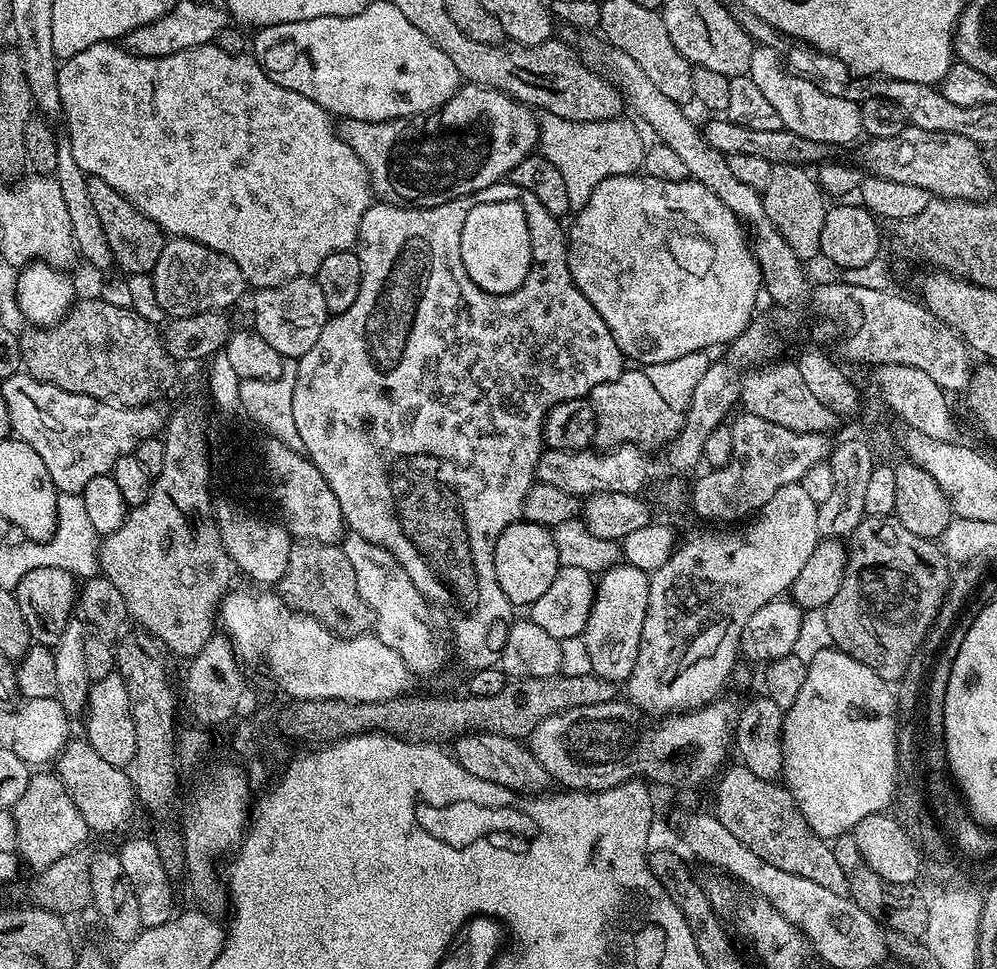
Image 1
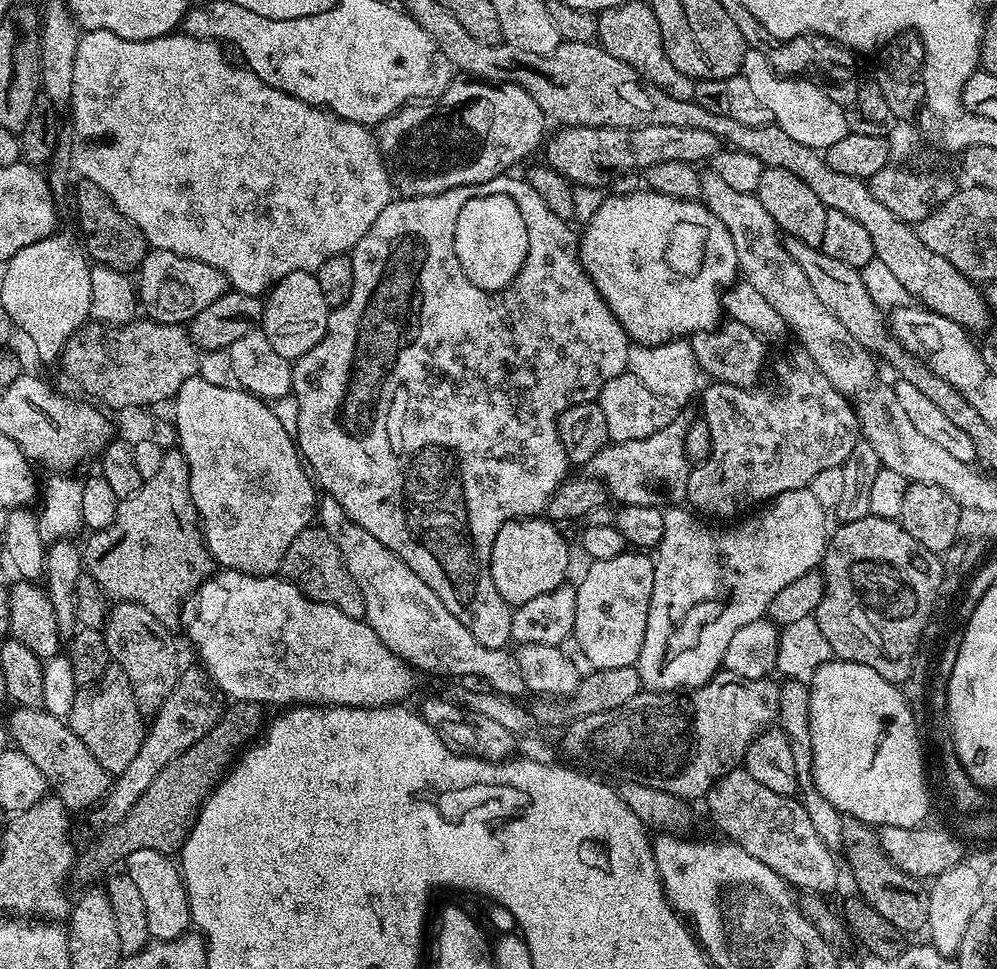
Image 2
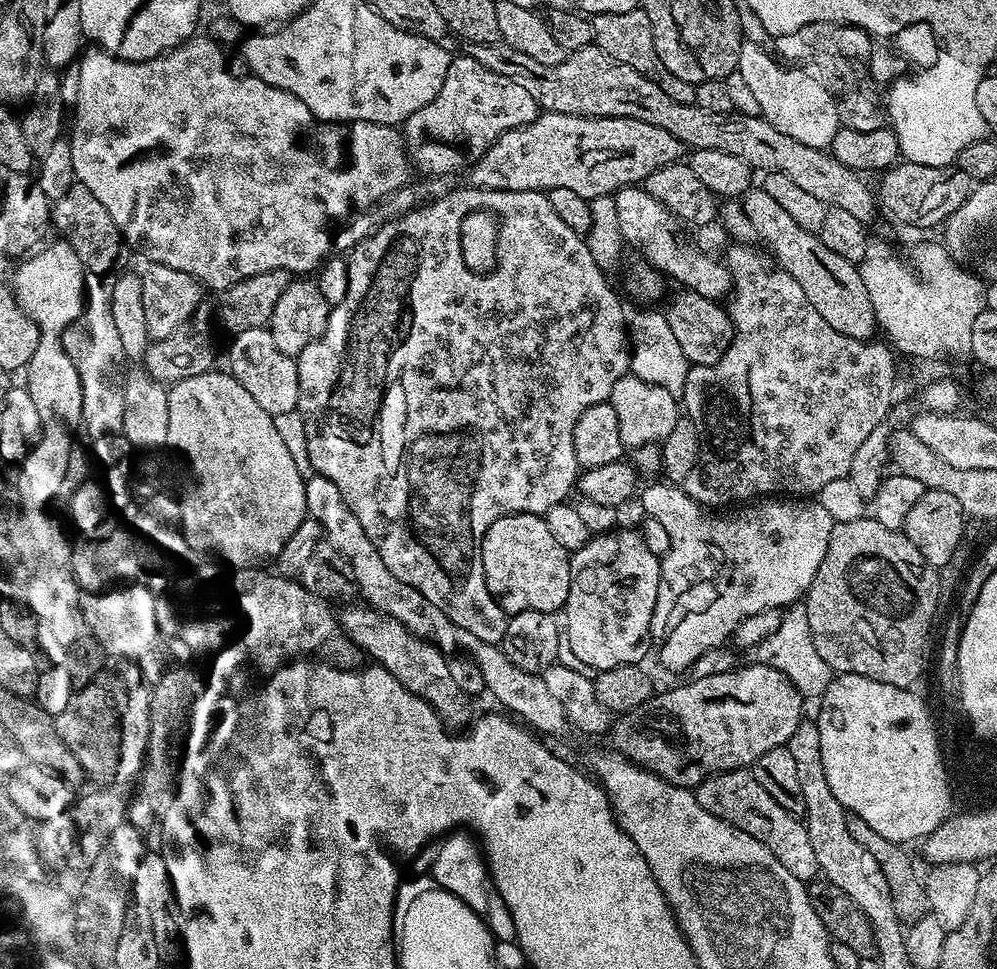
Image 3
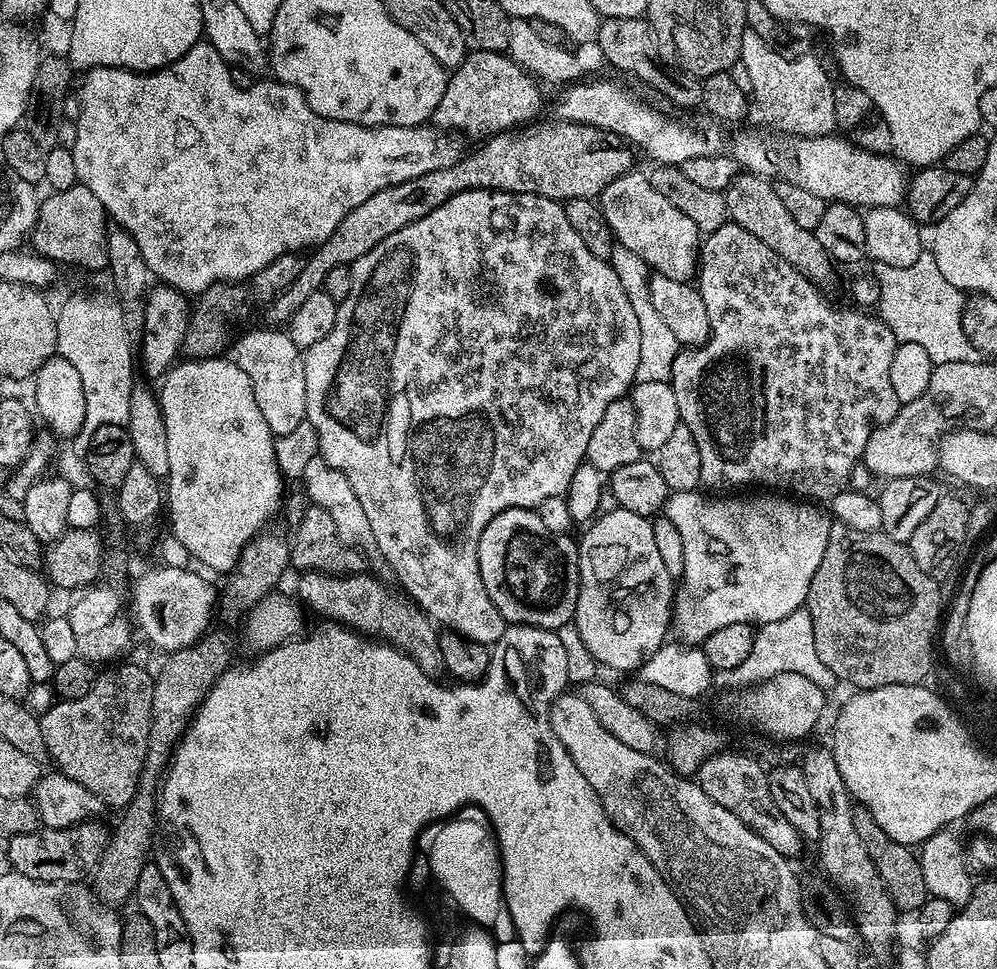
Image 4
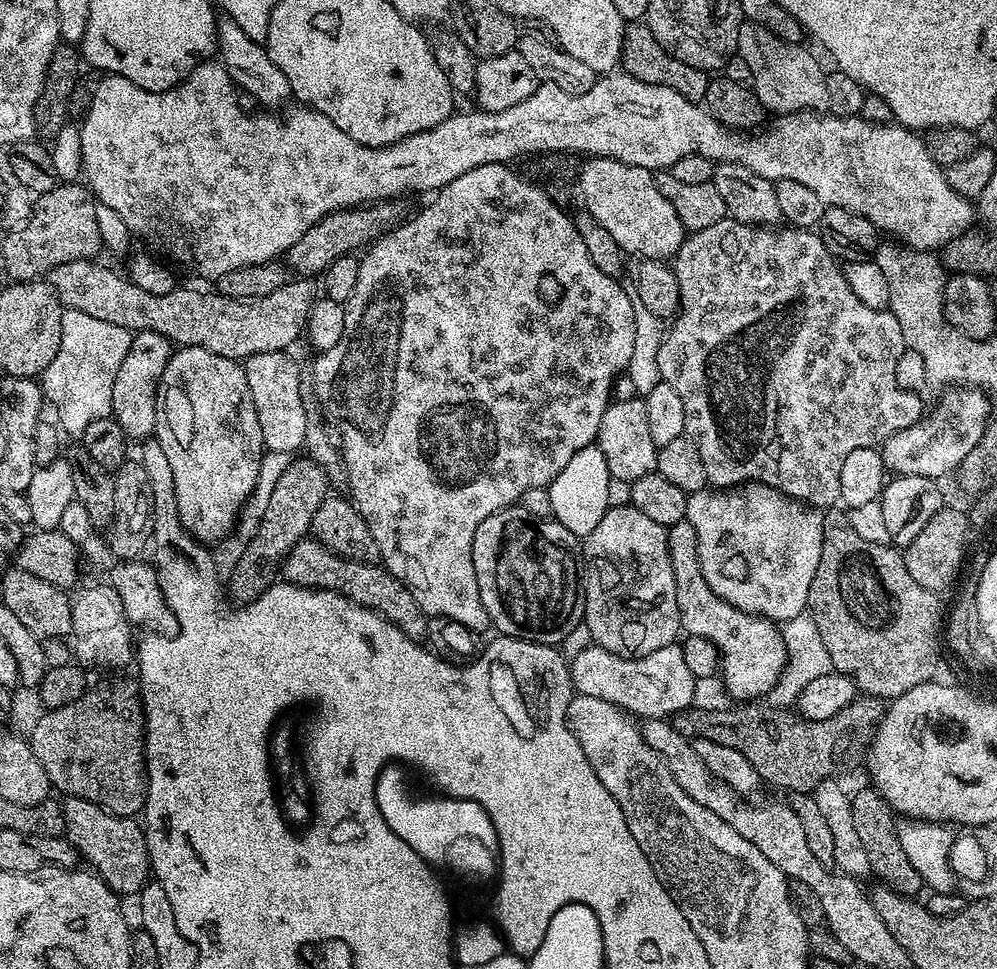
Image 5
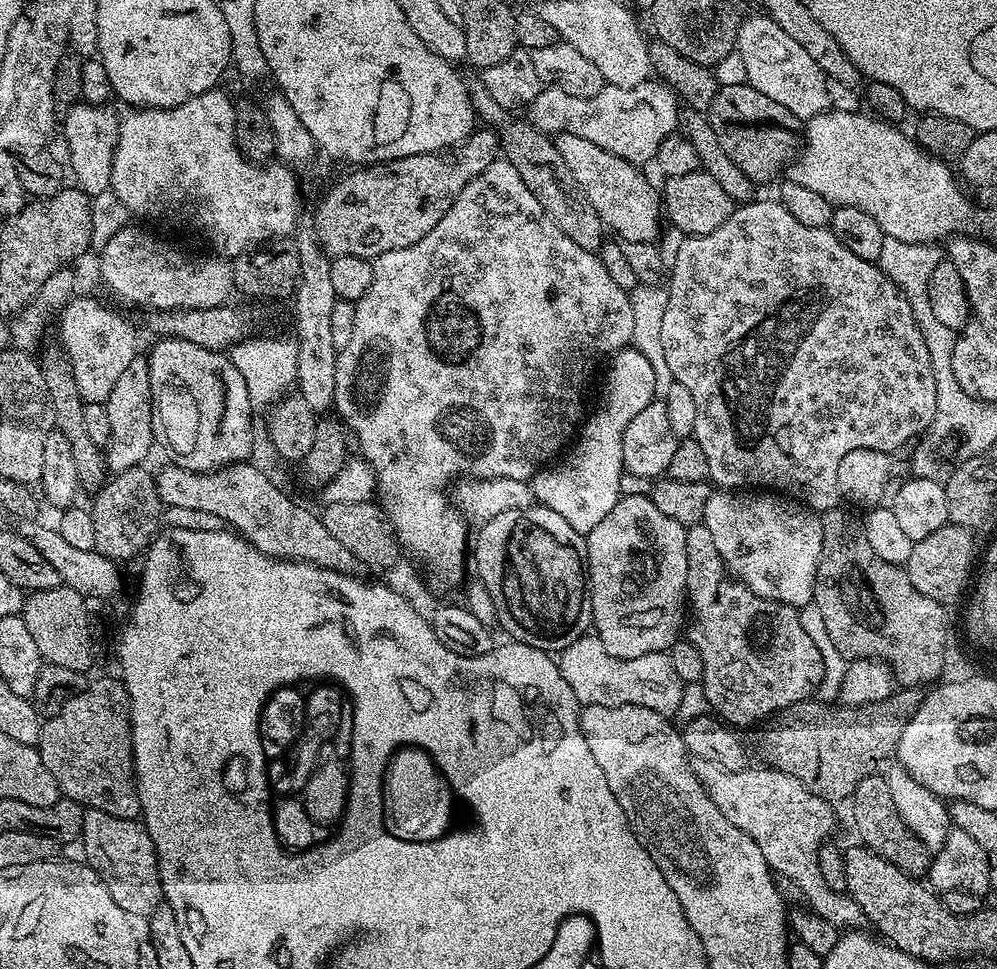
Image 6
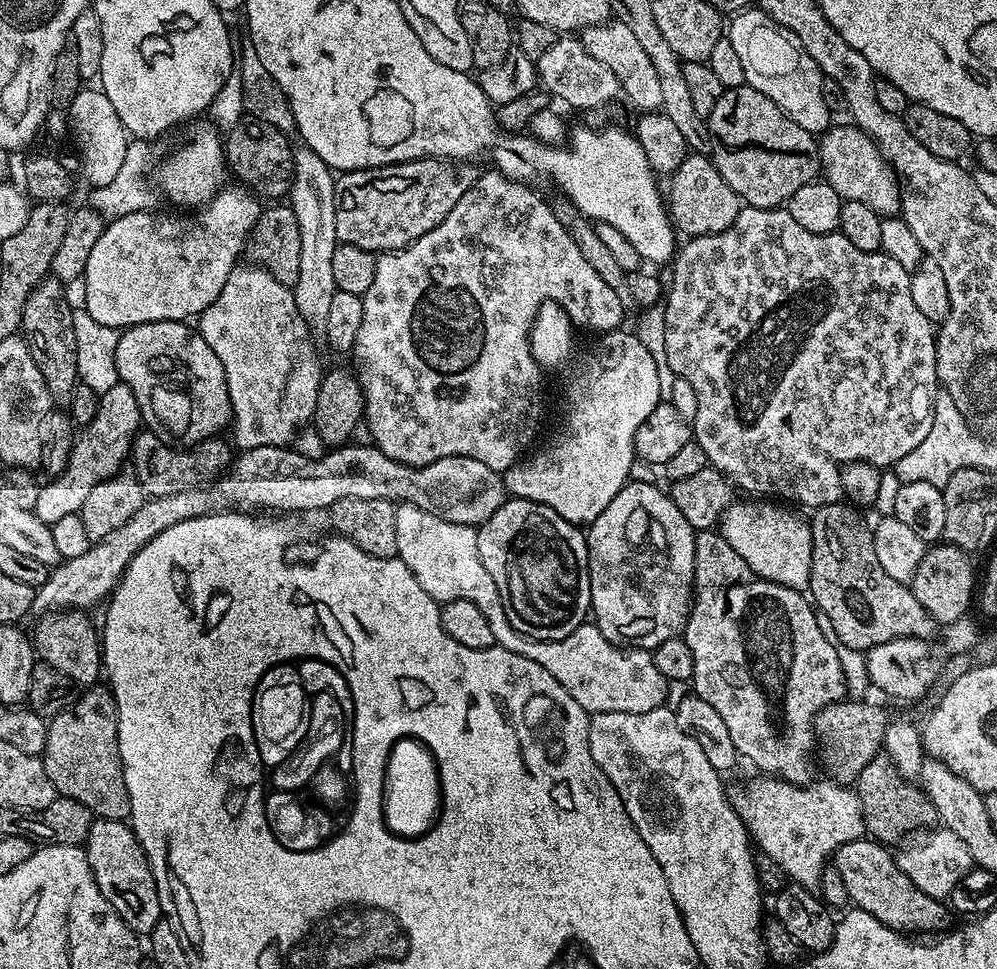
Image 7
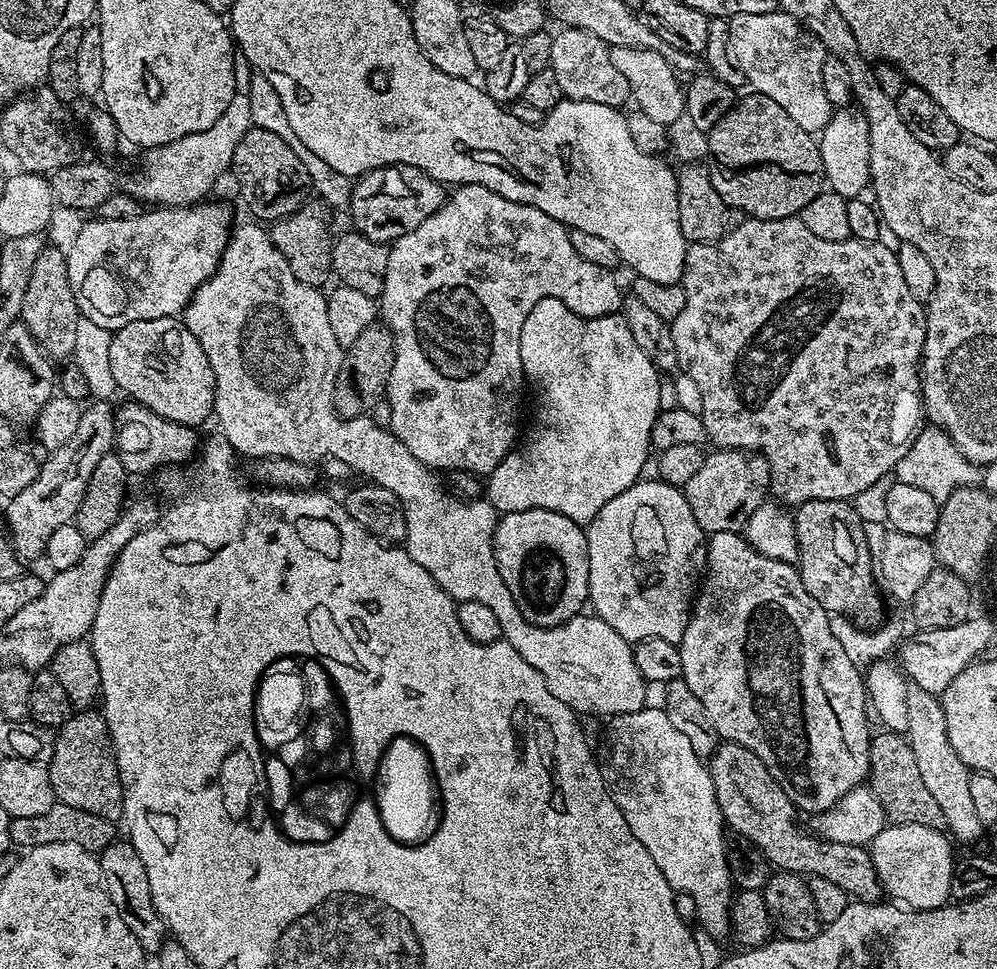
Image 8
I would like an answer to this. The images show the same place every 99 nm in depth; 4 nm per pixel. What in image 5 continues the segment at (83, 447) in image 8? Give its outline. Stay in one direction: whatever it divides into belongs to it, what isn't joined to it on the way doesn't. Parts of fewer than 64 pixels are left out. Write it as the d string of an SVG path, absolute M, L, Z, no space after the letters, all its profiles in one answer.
M137 332L132 337L126 358L118 368L117 378L114 380L112 408L112 416L122 426L129 441L144 442L156 431L160 383L173 351L172 341L157 332Z

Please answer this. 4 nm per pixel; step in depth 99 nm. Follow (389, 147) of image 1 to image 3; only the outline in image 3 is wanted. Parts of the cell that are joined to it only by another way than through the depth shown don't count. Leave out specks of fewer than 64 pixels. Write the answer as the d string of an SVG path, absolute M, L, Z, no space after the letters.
M467 54L452 56L452 64L446 70L446 82L442 90L422 110L410 114L410 118L402 125L404 143L408 149L411 163L417 173L428 178L452 178L455 172L467 173L474 162L486 154L486 150L502 135L523 124L534 122L538 115L536 99L526 90L526 86L518 86L510 78L502 78L502 74L494 74L494 70L486 70L482 62L478 62Z

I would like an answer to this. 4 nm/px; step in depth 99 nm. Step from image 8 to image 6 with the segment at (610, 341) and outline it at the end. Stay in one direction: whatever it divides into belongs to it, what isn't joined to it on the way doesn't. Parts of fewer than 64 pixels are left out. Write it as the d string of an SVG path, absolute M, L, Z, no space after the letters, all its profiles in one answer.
M637 348L620 349L611 357L608 366L600 405L592 417L589 415L583 421L578 439L567 449L568 457L541 468L530 481L536 503L554 510L554 514L562 514L562 518L566 518L566 522L582 534L594 530L594 526L598 526L598 522L602 522L602 518L606 518L606 514L610 514L619 502L619 479L625 474L622 434L626 430L626 422L630 422L634 414L646 410L646 406L650 406L650 402L658 396L654 368Z

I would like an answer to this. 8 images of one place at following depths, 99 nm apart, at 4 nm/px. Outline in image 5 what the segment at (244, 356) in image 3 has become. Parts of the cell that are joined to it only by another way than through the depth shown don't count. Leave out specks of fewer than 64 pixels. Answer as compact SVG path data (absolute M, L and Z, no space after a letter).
M288 352L254 354L243 361L246 382L250 386L250 398L254 398L254 410L258 410L258 426L262 430L264 447L276 453L297 453L305 445L307 407L300 393L300 368L291 360Z

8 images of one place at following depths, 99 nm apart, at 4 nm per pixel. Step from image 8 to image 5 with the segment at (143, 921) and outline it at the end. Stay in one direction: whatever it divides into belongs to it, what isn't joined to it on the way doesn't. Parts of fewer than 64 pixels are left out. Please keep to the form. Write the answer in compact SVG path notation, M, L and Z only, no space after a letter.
M77 796L67 797L63 801L64 827L66 838L76 847L77 853L89 860L91 867L97 876L121 897L135 897L144 889L145 884L150 880L150 861L148 859L148 841L144 839L144 830L139 823L131 816L116 816L107 812L102 806L90 802L86 798Z

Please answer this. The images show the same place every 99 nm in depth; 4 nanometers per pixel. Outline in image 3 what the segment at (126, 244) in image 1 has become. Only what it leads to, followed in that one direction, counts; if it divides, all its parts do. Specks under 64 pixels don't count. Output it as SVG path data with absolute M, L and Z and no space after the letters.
M75 182L62 198L55 200L50 208L50 220L54 228L60 231L58 233L62 239L74 248L82 266L89 273L108 274L113 271L111 268L120 256L122 237L110 214L106 214L102 202L98 202L98 198L94 198L86 186Z

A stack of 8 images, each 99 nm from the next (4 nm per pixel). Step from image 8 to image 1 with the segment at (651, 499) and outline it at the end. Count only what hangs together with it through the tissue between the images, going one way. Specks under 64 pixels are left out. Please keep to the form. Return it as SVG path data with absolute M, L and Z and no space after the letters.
M625 562L599 573L592 609L582 633L593 676L613 682L624 682L631 676L640 649L642 626L646 622L649 579L649 573Z

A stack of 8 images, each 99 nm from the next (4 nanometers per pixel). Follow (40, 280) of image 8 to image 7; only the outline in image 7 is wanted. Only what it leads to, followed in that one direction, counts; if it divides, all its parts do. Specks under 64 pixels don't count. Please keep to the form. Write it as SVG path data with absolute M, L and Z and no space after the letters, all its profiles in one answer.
M45 278L26 298L26 306L22 310L22 335L30 346L30 354L34 354L34 363L42 370L42 378L46 378L46 386L50 390L53 401L57 405L71 405L72 395L80 380L78 368L78 347L74 338L74 306L68 301L65 285L55 278Z

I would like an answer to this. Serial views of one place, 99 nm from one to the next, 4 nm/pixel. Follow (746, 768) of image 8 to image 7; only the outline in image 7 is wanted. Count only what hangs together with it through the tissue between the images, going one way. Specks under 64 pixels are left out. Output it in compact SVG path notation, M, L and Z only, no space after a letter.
M861 838L846 842L834 854L834 867L838 874L842 874L849 901L866 914L874 914L874 918L887 928L903 930L908 934L936 934L949 927L949 909L945 905L944 909L937 897L922 894L922 890L918 890L918 886L902 874L895 855L880 841Z

